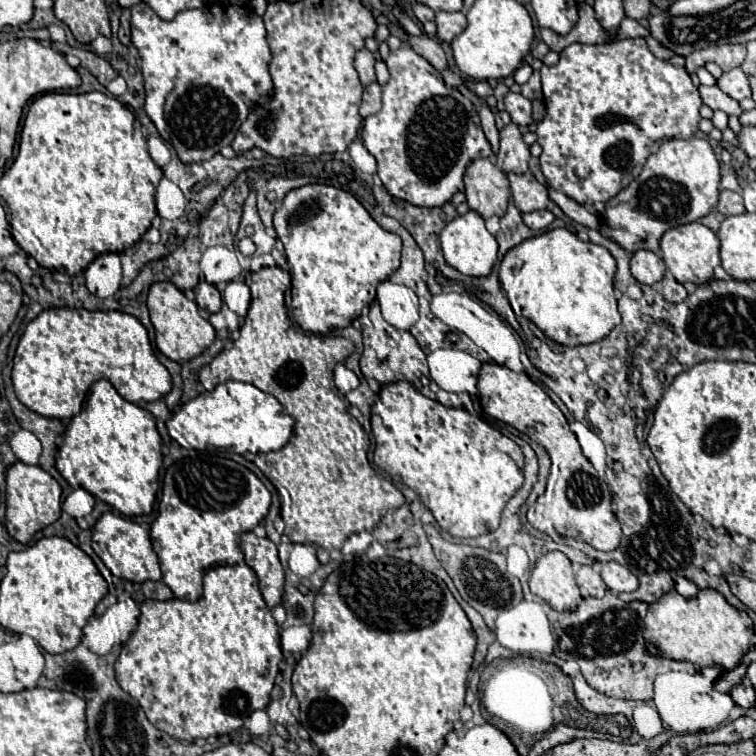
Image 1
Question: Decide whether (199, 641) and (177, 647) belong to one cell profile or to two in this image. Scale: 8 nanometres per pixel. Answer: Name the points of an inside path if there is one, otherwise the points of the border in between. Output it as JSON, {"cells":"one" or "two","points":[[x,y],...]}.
{"cells":"one","points":[[187,653],[178,646]]}

